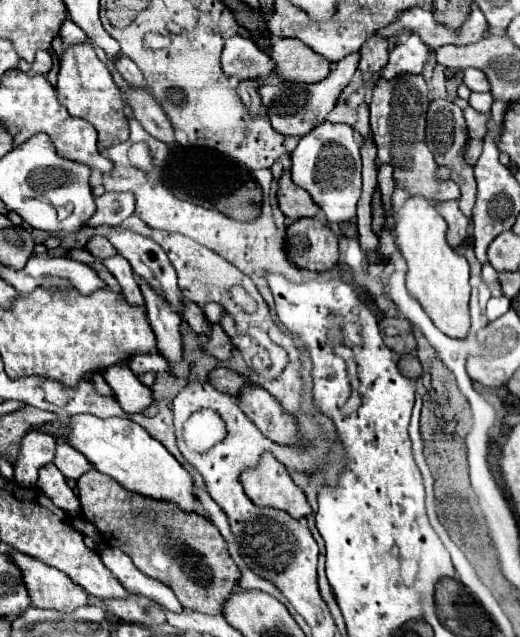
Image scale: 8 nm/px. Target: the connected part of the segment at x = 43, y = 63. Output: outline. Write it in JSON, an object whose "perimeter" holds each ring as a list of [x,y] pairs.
{"perimeter":[[[38,50],[36,60],[32,64],[26,64],[24,60],[20,62],[22,70],[30,70],[30,74],[46,74],[52,68],[52,58],[48,50]]]}

